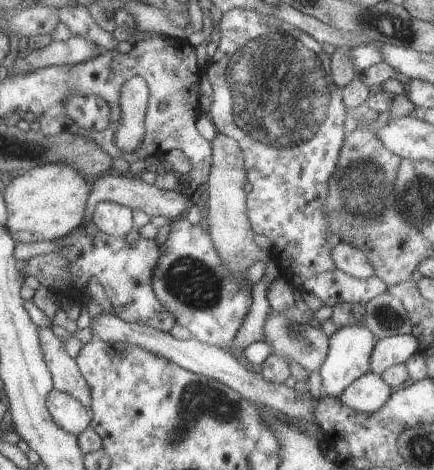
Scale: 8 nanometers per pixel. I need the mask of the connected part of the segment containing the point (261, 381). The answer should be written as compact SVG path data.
M101 313L99 317L92 319L90 328L93 331L94 339L104 340L105 342L125 342L131 343L131 345L140 345L143 349L149 349L153 353L159 353L163 357L171 359L173 363L177 363L180 367L229 385L231 389L243 393L243 397L249 399L249 401L255 401L255 403L261 406L271 407L284 413L287 417L317 424L315 407L317 407L319 399L313 399L311 393L309 395L299 395L295 391L295 386L289 387L285 383L275 385L275 383L267 381L262 373L255 373L253 369L247 369L245 365L241 365L237 361L237 357L229 349L226 350L225 348L201 343L194 335L187 341L179 341L174 339L171 333L158 331L147 325L127 323L127 321L123 321L116 314Z

